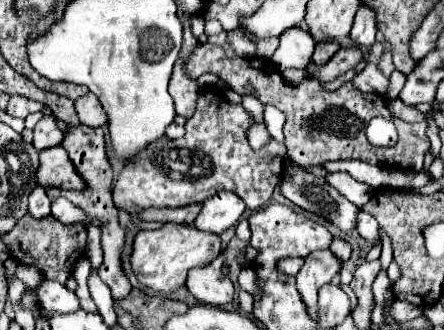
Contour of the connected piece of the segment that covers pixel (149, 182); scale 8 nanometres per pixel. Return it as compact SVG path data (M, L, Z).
M213 86L199 90L197 110L185 124L185 130L187 130L185 136L179 140L169 140L167 136L155 140L141 152L141 156L137 158L137 162L133 166L127 164L123 168L121 176L117 178L115 190L113 190L115 206L123 208L127 212L141 212L149 206L177 208L177 206L187 206L193 202L203 202L205 198L213 196L219 190L231 190L243 198L247 208L259 210L261 206L265 206L269 202L273 188L281 180L283 160L285 160L285 144L271 138L263 148L253 150L247 140L247 130L253 124L255 124L253 116L241 104L233 104L233 102L225 100L221 96L221 92L217 92Z

